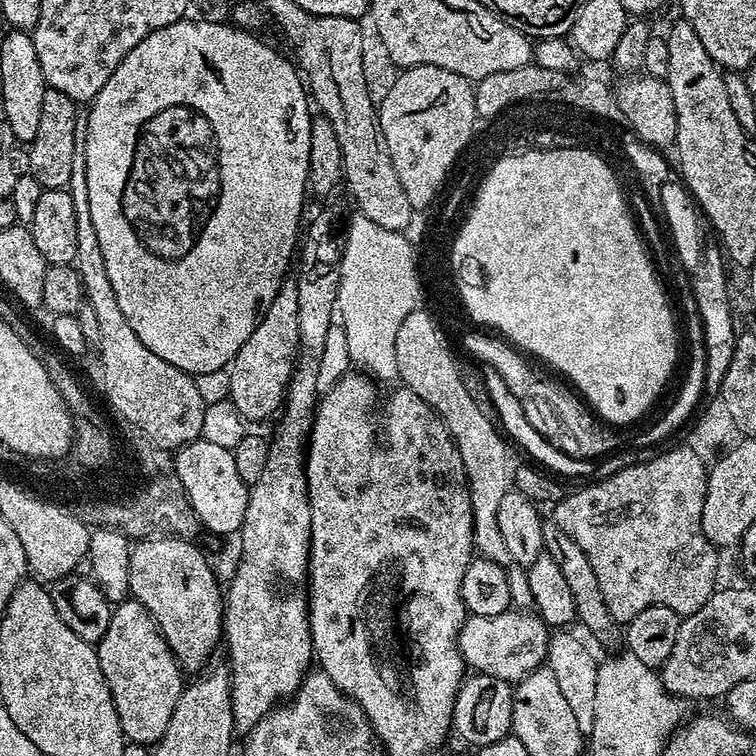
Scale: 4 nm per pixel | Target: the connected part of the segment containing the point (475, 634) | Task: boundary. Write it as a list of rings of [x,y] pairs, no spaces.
[[[509,610],[497,616],[469,615],[460,627],[460,653],[473,673],[519,682],[548,659],[550,629],[539,616]]]

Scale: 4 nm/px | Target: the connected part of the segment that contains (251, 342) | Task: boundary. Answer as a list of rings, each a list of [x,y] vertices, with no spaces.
[[[285,282],[281,284],[274,302],[270,302],[266,314],[262,314],[258,326],[254,326],[254,334],[250,334],[246,342],[242,342],[242,350],[238,350],[228,368],[228,399],[232,401],[241,420],[271,421],[284,407],[284,391],[288,388],[292,371],[296,369],[296,353],[299,347],[298,290],[295,283]]]

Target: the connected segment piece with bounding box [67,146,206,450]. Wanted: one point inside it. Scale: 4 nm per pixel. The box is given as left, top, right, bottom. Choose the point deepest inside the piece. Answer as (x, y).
(159, 400)

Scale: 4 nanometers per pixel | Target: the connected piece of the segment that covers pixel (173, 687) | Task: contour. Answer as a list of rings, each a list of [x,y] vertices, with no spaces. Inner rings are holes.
[[[131,598],[115,605],[110,626],[106,626],[106,634],[102,634],[95,650],[102,666],[102,674],[110,686],[114,706],[118,710],[118,722],[124,731],[125,741],[145,746],[155,745],[162,738],[162,734],[166,734],[166,726],[170,726],[170,714],[174,714],[174,706],[178,706],[178,698],[184,693],[186,676],[170,646],[166,646],[166,638],[162,638],[160,628],[146,610],[146,606]]]

